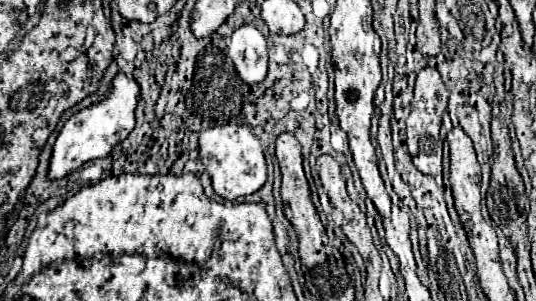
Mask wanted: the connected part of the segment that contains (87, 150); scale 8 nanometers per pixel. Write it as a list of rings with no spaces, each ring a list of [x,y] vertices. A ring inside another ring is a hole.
[[[118,74],[112,82],[112,90],[106,96],[106,100],[92,104],[92,106],[76,112],[74,116],[70,116],[70,120],[64,124],[64,128],[60,130],[60,134],[52,146],[48,178],[50,180],[66,178],[82,164],[96,160],[96,158],[106,158],[114,150],[114,146],[120,144],[132,132],[132,128],[136,124],[134,108],[138,104],[138,96],[140,96],[138,82],[124,74]]]

